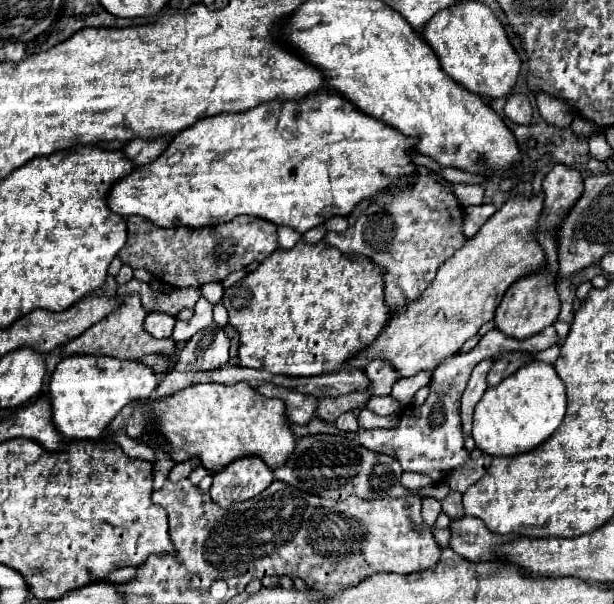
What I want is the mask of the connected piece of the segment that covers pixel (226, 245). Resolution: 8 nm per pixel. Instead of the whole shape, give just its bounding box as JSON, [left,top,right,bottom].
[118,216,278,288]

